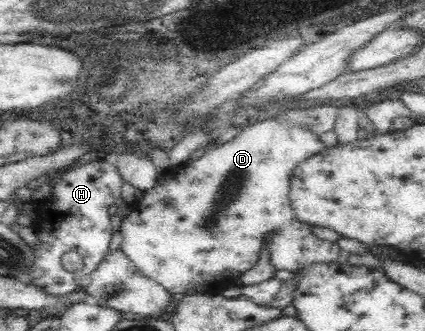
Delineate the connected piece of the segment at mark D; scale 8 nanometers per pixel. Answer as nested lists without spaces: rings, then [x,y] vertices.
[[[269,115],[254,118],[231,140],[210,147],[196,160],[190,159],[159,174],[155,186],[143,193],[140,203],[131,204],[131,212],[121,219],[121,250],[142,275],[157,281],[177,298],[188,294],[220,294],[221,290],[233,285],[238,276],[256,265],[264,233],[272,229],[277,229],[277,235],[271,239],[269,254],[276,269],[296,272],[307,265],[336,262],[341,247],[336,241],[318,237],[313,232],[314,225],[300,221],[289,197],[296,165],[324,148],[320,135],[303,125],[279,121]]]

